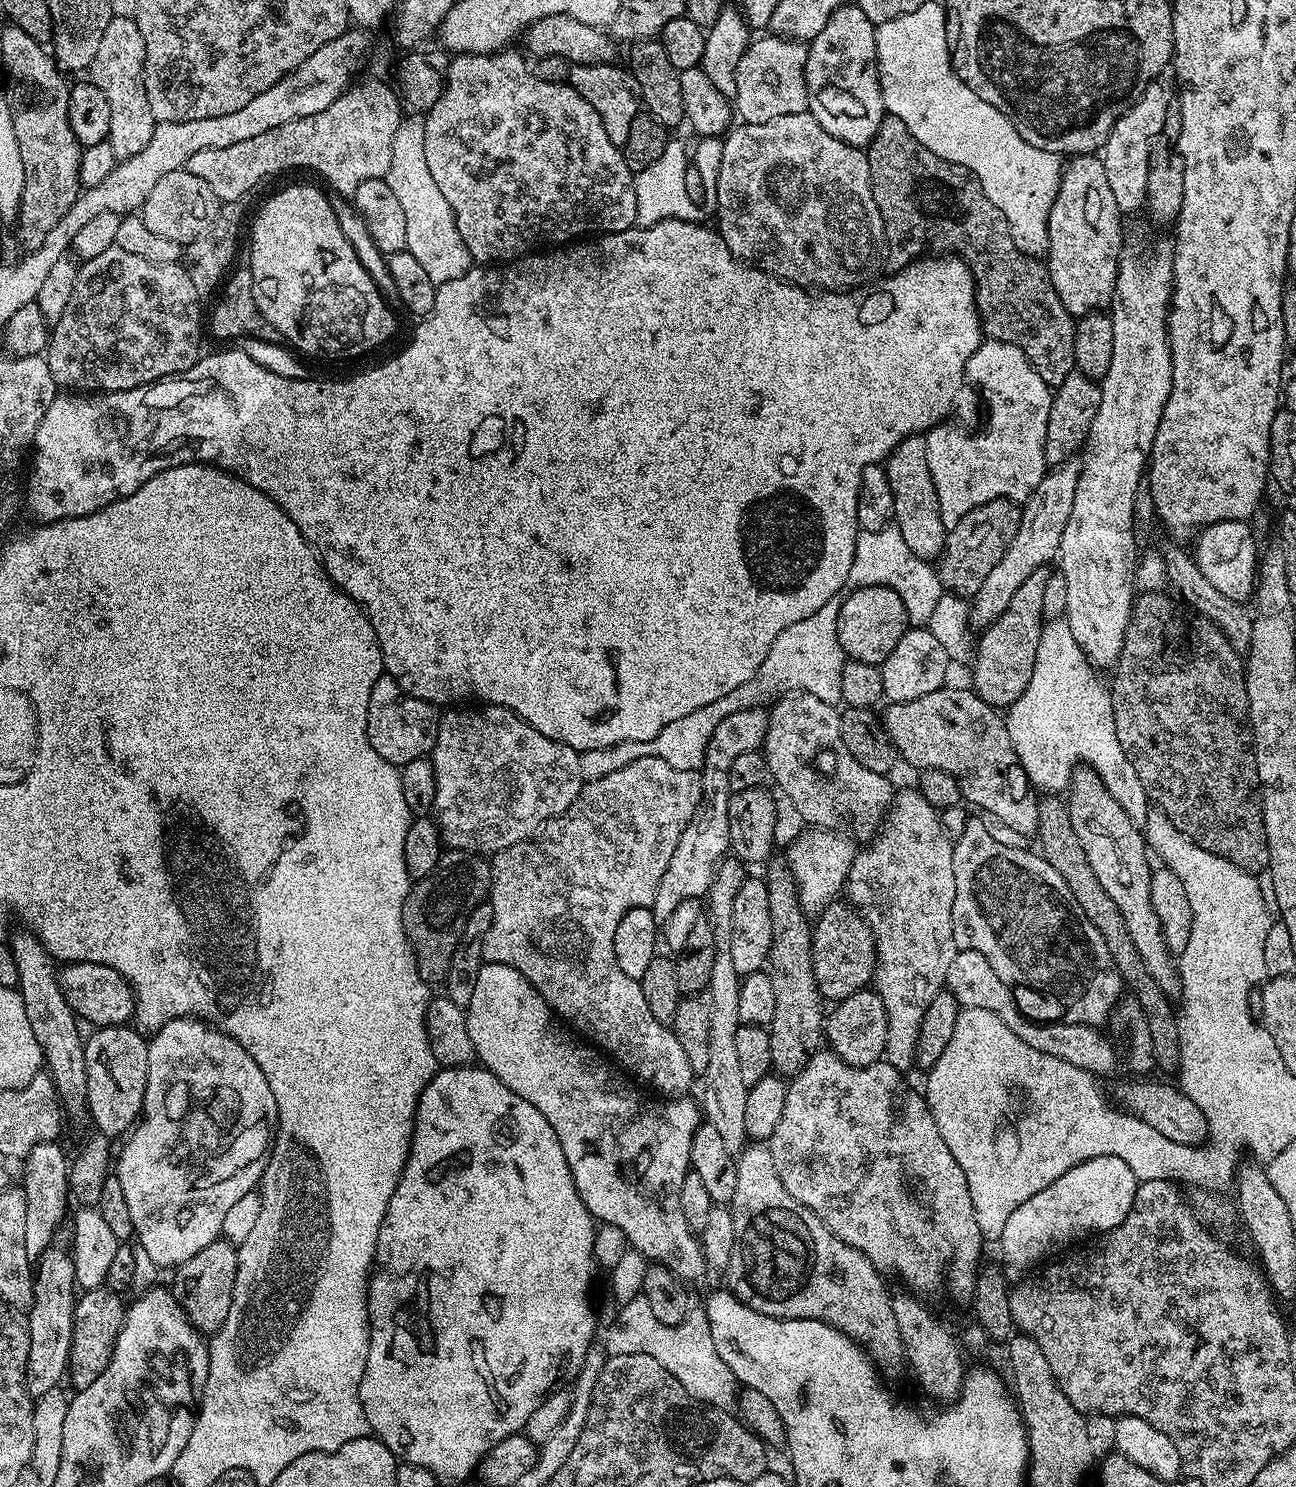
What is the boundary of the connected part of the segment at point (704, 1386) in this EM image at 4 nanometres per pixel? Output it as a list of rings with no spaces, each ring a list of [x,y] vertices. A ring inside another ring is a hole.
[[[643,1294],[635,1296],[619,1311],[608,1328],[608,1337],[602,1341],[602,1347],[608,1356],[650,1354],[650,1358],[662,1362],[662,1366],[666,1366],[666,1370],[670,1370],[670,1374],[674,1374],[674,1378],[682,1382],[684,1389],[695,1400],[725,1410],[737,1403],[736,1375],[730,1370],[730,1366],[726,1366],[726,1362],[722,1362],[722,1358],[718,1358],[708,1318],[703,1311],[693,1310],[678,1326],[666,1326],[658,1318],[654,1318],[654,1310],[650,1310],[650,1302],[646,1302]]]

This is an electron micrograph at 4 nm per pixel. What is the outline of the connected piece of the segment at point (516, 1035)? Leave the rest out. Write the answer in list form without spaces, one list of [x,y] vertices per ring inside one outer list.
[[[485,962],[478,970],[478,982],[474,982],[474,995],[466,1013],[466,1027],[469,1030],[470,1040],[473,1042],[475,1059],[488,1071],[494,1073],[503,1084],[510,1086],[510,1090],[514,1090],[514,1094],[518,1094],[518,1098],[526,1098],[526,1102],[530,1102],[530,1106],[534,1106],[538,1110],[538,1114],[546,1114],[546,1122],[550,1122],[550,1126],[554,1126],[554,1134],[558,1134],[558,1142],[562,1142],[562,1154],[566,1154],[566,1162],[570,1166],[570,1174],[574,1178],[578,1198],[582,1198],[592,1219],[600,1224],[621,1228],[629,1245],[635,1251],[641,1252],[645,1260],[666,1266],[682,1281],[693,1282],[692,1280],[698,1279],[703,1272],[706,1272],[704,1252],[700,1249],[697,1233],[692,1231],[682,1214],[682,1182],[690,1171],[690,1144],[694,1142],[694,1134],[702,1123],[701,1105],[697,1101],[695,1104],[692,1100],[684,1100],[688,1098],[668,1098],[663,1101],[665,1104],[659,1104],[658,1101],[647,1100],[646,1097],[639,1096],[634,1089],[628,1088],[627,1082],[623,1080],[625,1077],[613,1067],[609,1057],[603,1051],[597,1050],[587,1043],[584,1043],[585,1045],[576,1044],[577,1037],[557,1019],[547,1002],[538,994],[536,987],[522,974],[518,974],[518,970],[514,970],[514,966]]]

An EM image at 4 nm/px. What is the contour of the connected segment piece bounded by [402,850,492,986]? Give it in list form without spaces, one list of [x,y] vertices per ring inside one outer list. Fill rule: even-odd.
[[[448,850],[443,853],[438,866],[426,878],[415,881],[409,887],[408,897],[402,906],[402,926],[408,944],[416,955],[418,974],[430,986],[443,985],[446,974],[450,970],[450,958],[454,958],[454,950],[458,950],[458,942],[464,933],[470,914],[479,904],[485,903],[492,887],[492,865],[481,853],[458,852]]]

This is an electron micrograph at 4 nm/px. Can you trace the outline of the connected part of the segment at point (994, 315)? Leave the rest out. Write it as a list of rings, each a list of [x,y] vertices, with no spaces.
[[[885,115],[884,121],[878,126],[878,134],[874,134],[866,151],[874,202],[878,202],[884,223],[884,239],[891,252],[891,267],[899,270],[925,254],[959,256],[968,264],[976,283],[976,309],[980,312],[983,335],[990,340],[1018,346],[1018,350],[1026,354],[1030,366],[1038,370],[1042,382],[1046,382],[1053,390],[1059,386],[1076,366],[1076,320],[1068,313],[1066,306],[1062,306],[1062,298],[1058,298],[1058,290],[1054,290],[1054,282],[1050,282],[1047,263],[1018,250],[1002,210],[998,210],[998,206],[986,198],[986,190],[982,190],[976,175],[966,170],[966,166],[951,164],[938,158],[934,150],[926,150],[926,146],[922,146],[922,142],[910,134],[906,122],[897,116]]]

